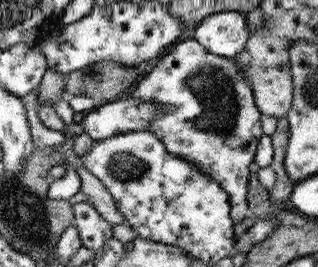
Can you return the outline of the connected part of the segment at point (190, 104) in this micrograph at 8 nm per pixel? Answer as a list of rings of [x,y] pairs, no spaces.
[[[194,37],[184,39],[180,43],[174,43],[162,60],[123,96],[123,98],[128,97],[171,106],[173,113],[154,117],[147,125],[147,131],[153,134],[166,150],[195,166],[203,176],[216,181],[216,184],[228,193],[231,205],[230,217],[234,224],[250,214],[246,194],[248,194],[249,178],[255,167],[257,146],[264,135],[261,129],[263,114],[255,105],[250,81],[236,68],[232,58],[208,52]]]

